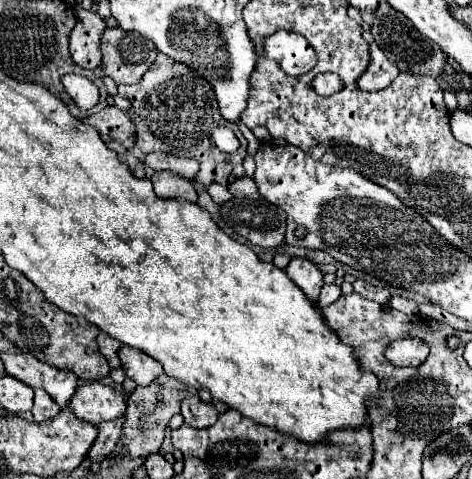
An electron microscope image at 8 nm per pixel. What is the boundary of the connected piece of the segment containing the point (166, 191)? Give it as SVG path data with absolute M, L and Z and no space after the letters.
M154 172L154 176L150 178L154 184L154 192L160 198L184 198L188 202L196 202L196 190L192 186L190 180L170 174L170 172Z

